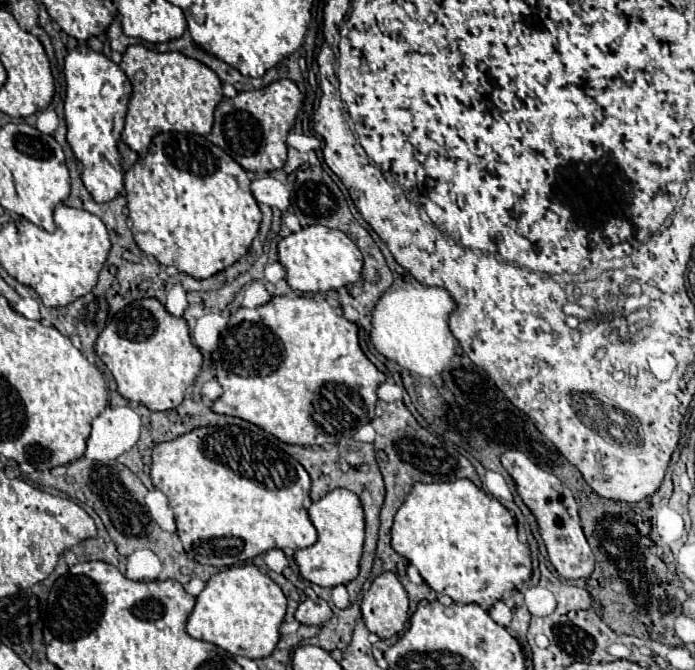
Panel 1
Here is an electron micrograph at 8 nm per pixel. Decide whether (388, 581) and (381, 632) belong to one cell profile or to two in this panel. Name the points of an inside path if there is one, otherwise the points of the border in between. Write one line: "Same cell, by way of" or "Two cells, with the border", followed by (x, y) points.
Same cell, by way of (386, 600)

